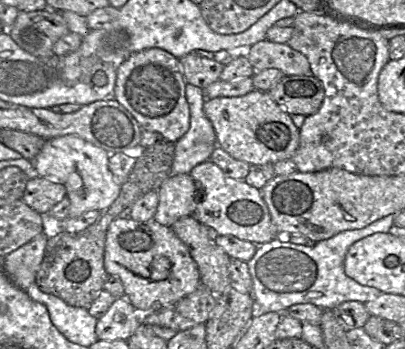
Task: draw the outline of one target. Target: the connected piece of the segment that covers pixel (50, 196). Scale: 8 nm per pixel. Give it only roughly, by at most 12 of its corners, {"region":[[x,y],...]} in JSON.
{"region":[[37,177],[22,200],[45,216],[65,197],[63,184]]}

